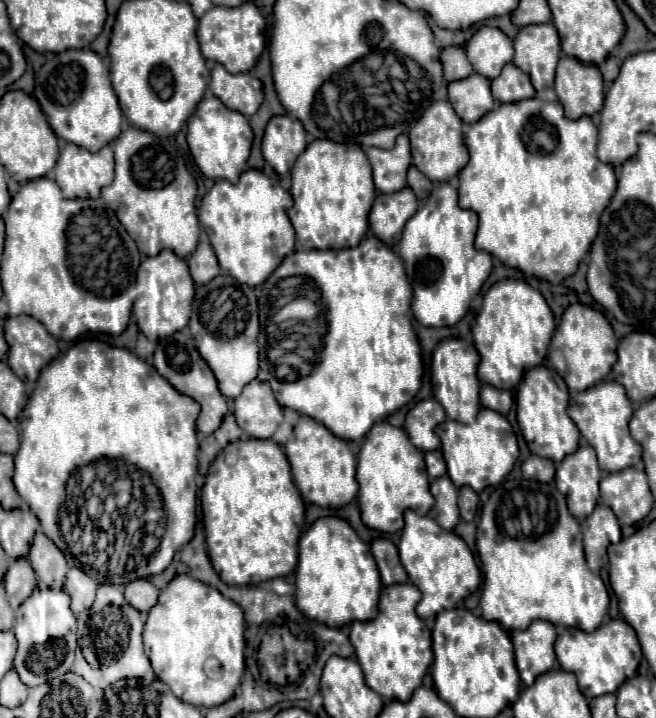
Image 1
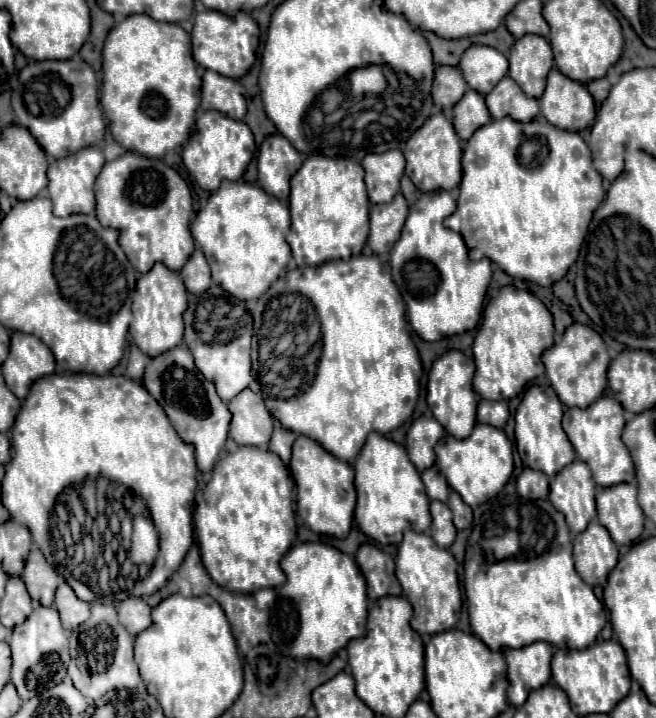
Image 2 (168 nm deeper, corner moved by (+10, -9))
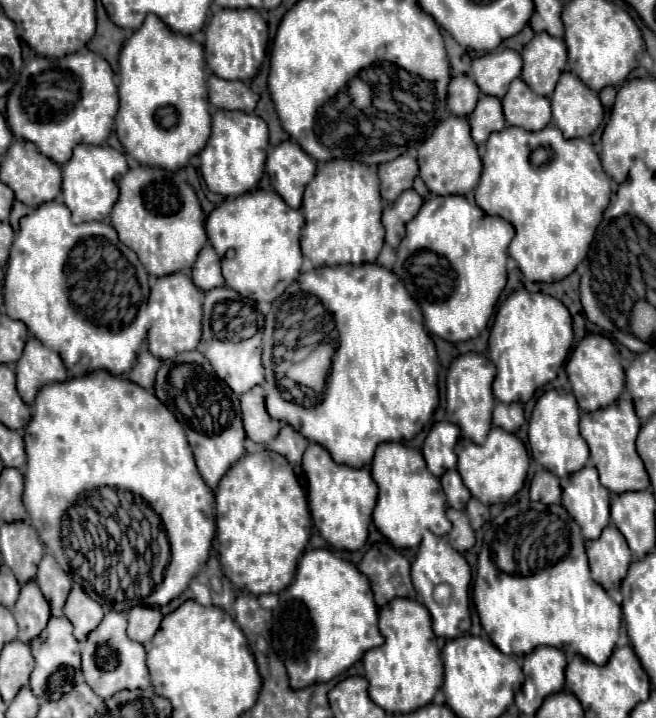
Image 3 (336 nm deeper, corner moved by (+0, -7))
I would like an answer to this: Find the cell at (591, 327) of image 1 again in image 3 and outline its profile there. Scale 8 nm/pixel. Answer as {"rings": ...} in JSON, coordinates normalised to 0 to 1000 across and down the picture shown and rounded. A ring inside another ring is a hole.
{"rings":[[[893,467],[878,481],[878,486],[872,489],[863,506],[863,519],[872,533],[872,545],[881,556],[881,564],[890,572],[921,570],[924,564],[936,561],[951,542],[951,511],[942,503],[942,486],[930,472],[918,467]]]}

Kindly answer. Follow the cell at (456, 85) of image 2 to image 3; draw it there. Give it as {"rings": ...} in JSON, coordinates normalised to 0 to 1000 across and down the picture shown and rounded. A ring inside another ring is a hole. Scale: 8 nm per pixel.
{"rings":[[[710,104],[689,107],[683,118],[683,152],[698,163],[713,163],[723,155],[723,146],[729,143],[732,124],[723,118],[723,113]]]}

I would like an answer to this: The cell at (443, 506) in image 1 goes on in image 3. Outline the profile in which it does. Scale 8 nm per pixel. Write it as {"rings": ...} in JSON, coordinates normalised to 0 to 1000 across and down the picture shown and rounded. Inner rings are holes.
{"rings":[[[683,709],[680,720],[689,726],[689,740],[683,742],[686,759],[692,765],[698,765],[701,770],[710,770],[723,759],[723,740],[716,734],[716,726],[713,726],[710,714],[695,712],[695,709]]]}

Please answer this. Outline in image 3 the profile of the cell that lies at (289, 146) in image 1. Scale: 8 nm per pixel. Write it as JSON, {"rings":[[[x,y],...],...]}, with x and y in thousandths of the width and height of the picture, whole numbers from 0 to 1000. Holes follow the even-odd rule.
{"rings":[[[433,196],[412,208],[405,224],[405,241],[415,260],[445,291],[457,291],[460,269],[482,235],[482,224],[470,219],[448,196]]]}

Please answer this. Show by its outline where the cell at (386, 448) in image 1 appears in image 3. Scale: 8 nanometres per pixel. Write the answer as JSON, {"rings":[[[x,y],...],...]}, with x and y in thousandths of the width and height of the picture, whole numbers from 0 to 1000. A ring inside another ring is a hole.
{"rings":[[[613,617],[579,620],[567,642],[567,664],[579,678],[570,709],[570,728],[604,765],[637,762],[646,740],[659,740],[668,748],[686,742],[686,726],[680,720],[680,689],[671,678],[671,667],[665,667],[649,653],[649,642],[643,642],[640,628]]]}

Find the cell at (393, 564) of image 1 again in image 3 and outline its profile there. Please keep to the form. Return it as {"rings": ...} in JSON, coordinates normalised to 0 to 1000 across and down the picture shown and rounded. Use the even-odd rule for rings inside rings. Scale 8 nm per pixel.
{"rings":[[[576,756],[558,767],[546,792],[564,806],[576,845],[595,840],[601,831],[634,834],[625,809],[625,784],[595,756]]]}

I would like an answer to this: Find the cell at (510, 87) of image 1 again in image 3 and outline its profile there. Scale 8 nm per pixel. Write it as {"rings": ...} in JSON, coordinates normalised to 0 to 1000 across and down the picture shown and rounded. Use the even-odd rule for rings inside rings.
{"rings":[[[784,110],[771,135],[765,138],[771,174],[796,177],[802,182],[829,180],[838,166],[838,141],[832,135],[817,132],[796,110]]]}

